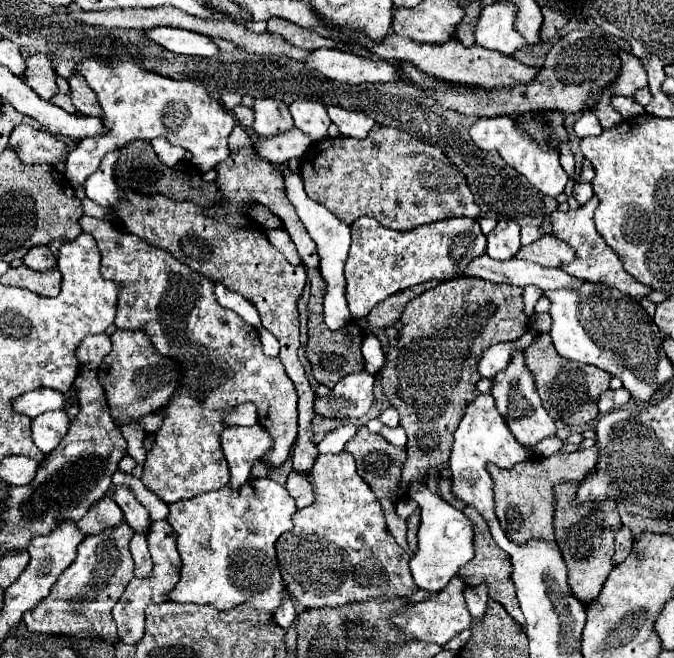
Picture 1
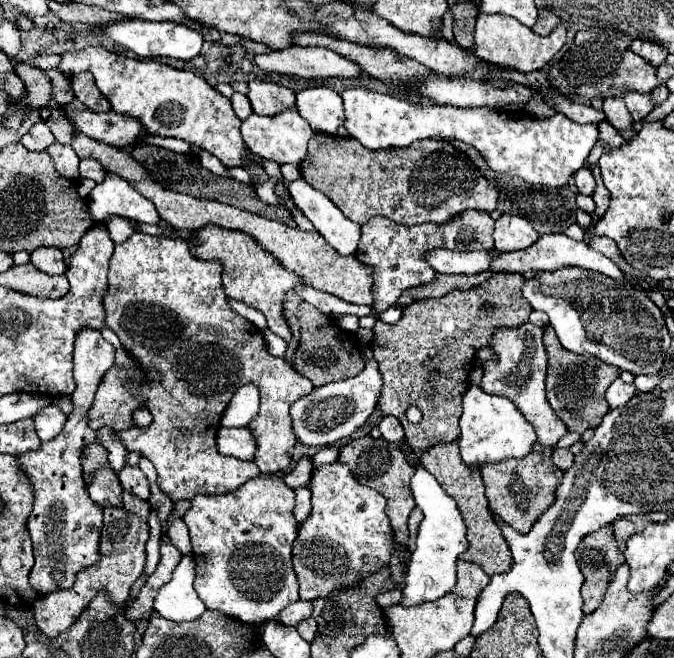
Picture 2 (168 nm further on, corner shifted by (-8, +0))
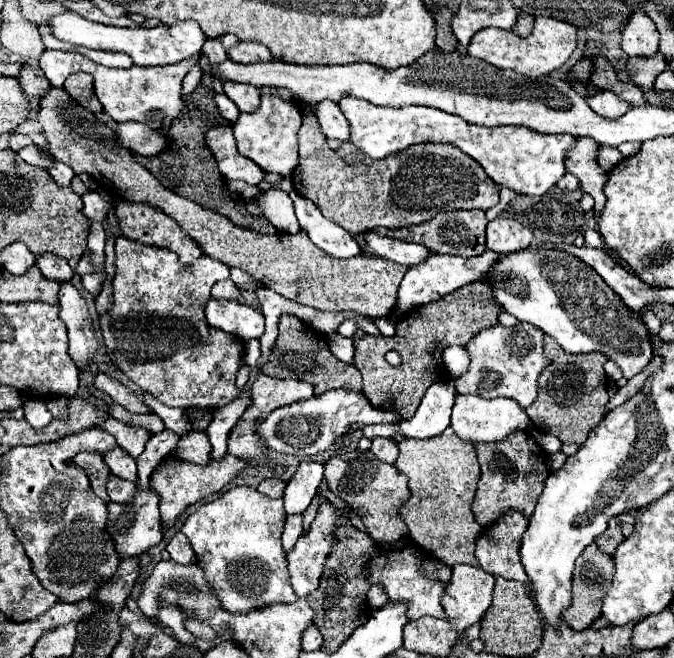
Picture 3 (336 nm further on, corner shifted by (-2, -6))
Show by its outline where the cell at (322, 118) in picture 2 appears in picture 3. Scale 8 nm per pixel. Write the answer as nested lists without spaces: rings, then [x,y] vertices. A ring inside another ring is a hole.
[[[326,100],[326,104],[320,104],[318,108],[308,108],[306,104],[302,104],[304,112],[314,112],[318,122],[320,122],[320,128],[322,128],[322,134],[326,138],[334,138],[334,140],[340,140],[340,142],[350,142],[350,124],[348,120],[344,118],[342,110],[338,104],[330,104],[330,100]]]

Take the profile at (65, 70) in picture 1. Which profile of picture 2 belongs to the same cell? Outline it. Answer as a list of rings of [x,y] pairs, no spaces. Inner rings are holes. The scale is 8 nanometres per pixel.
[[[36,56],[36,58],[30,58],[28,64],[38,66],[38,68],[42,68],[42,70],[50,70],[50,68],[58,68],[60,56]]]

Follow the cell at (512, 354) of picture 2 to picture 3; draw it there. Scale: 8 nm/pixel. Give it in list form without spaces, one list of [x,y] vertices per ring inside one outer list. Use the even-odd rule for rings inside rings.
[[[530,324],[516,326],[488,326],[480,330],[464,348],[470,354],[468,372],[456,378],[456,394],[474,394],[480,398],[514,398],[526,410],[538,394],[538,376],[546,368],[548,360],[542,352],[544,332]]]

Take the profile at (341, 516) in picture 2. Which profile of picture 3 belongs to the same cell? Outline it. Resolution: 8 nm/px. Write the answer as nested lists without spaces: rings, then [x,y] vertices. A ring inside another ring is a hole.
[[[322,502],[320,508],[318,508],[318,516],[316,516],[314,526],[310,526],[310,532],[306,536],[298,538],[294,550],[288,554],[290,582],[292,582],[294,592],[300,598],[308,596],[310,592],[314,592],[318,588],[318,582],[320,582],[320,576],[322,576],[320,572],[322,572],[322,566],[324,566],[324,556],[328,556],[328,552],[334,546],[334,526],[338,526],[340,518],[348,516],[348,514],[350,512],[346,512],[346,510],[336,510],[334,504],[330,504],[330,502]]]

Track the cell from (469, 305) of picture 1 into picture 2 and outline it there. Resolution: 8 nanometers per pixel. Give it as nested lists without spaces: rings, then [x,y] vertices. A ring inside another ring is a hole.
[[[494,272],[490,280],[470,290],[452,290],[442,298],[426,298],[412,302],[402,310],[402,318],[396,324],[384,324],[382,320],[374,326],[374,340],[372,352],[378,368],[382,372],[384,388],[380,394],[380,408],[388,416],[396,416],[406,432],[406,440],[416,454],[428,450],[436,444],[454,442],[460,436],[458,420],[462,414],[462,396],[470,388],[470,370],[474,366],[476,352],[490,344],[492,336],[500,328],[518,328],[528,322],[530,312],[534,310],[528,306],[528,300],[522,296],[522,284],[526,278],[522,274],[510,272]],[[408,406],[418,406],[424,412],[424,420],[420,424],[410,424],[404,416]]]

